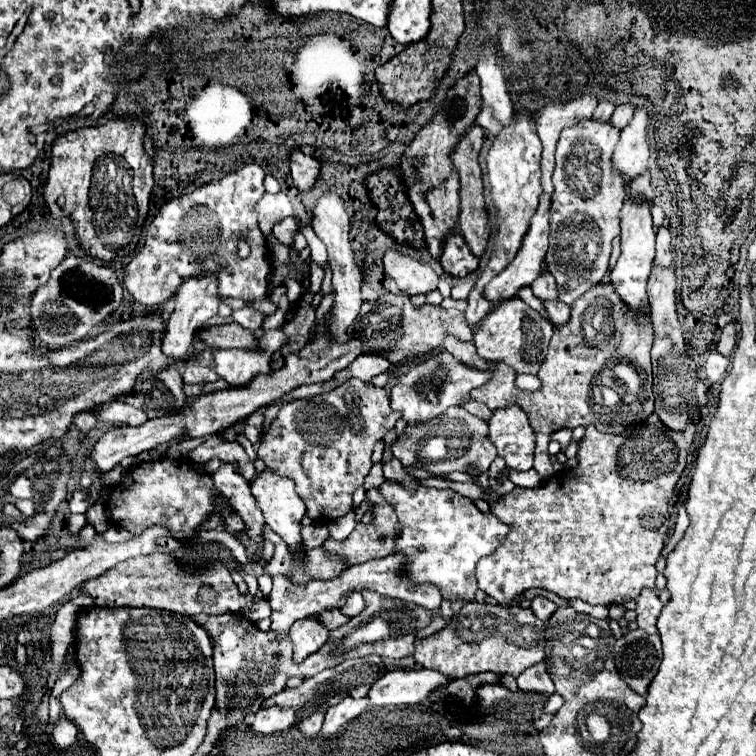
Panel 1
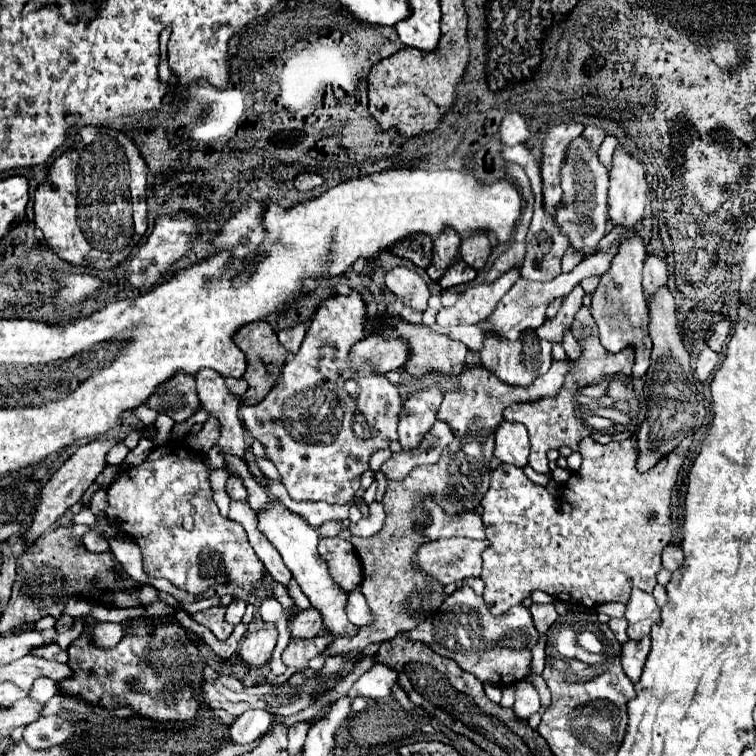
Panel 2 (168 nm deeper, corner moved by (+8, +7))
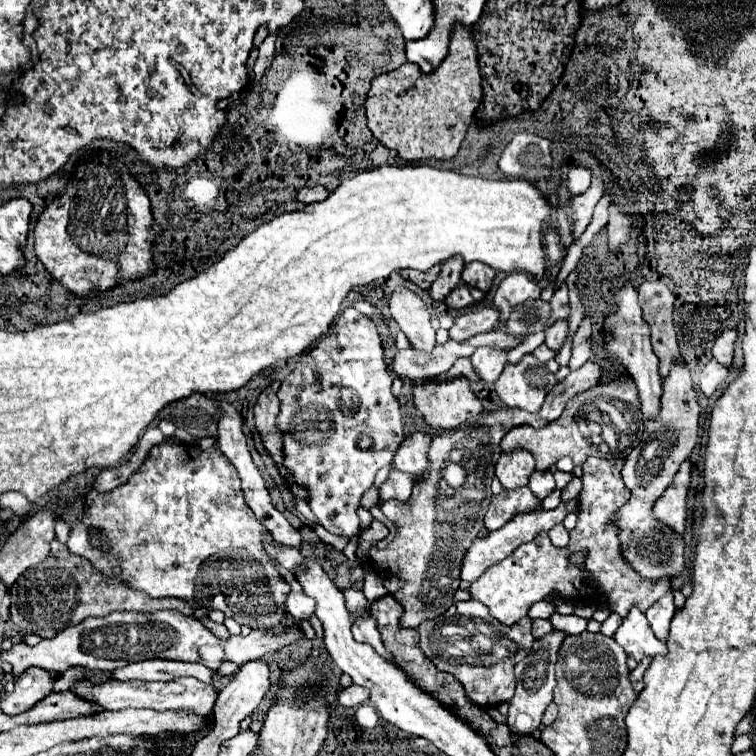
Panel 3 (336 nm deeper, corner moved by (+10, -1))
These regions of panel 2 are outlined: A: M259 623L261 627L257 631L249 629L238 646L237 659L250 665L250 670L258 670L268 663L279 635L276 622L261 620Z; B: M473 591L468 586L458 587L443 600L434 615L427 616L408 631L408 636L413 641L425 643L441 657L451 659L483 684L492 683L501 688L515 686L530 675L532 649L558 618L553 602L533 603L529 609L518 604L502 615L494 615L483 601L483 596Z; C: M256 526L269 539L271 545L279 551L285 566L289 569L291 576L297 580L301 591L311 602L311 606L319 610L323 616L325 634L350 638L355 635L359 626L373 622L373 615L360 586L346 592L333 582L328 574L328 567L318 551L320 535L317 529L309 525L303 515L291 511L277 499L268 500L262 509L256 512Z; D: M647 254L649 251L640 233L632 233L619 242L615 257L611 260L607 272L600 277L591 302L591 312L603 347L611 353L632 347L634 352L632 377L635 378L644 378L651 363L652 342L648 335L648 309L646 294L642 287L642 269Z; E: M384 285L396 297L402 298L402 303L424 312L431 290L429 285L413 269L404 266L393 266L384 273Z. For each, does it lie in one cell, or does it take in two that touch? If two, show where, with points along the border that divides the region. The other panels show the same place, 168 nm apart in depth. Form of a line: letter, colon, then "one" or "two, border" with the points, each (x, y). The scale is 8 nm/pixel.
A: one
B: two, border (528, 609), (535, 629), (541, 636)
C: two, border (347, 592), (344, 610), (348, 619), (358, 627)
D: one
E: one

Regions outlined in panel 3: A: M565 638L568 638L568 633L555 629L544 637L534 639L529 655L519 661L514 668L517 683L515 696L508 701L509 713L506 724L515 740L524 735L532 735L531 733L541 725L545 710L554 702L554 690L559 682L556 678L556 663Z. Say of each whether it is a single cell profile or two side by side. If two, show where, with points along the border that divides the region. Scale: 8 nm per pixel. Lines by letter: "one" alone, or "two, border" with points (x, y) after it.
A: one

